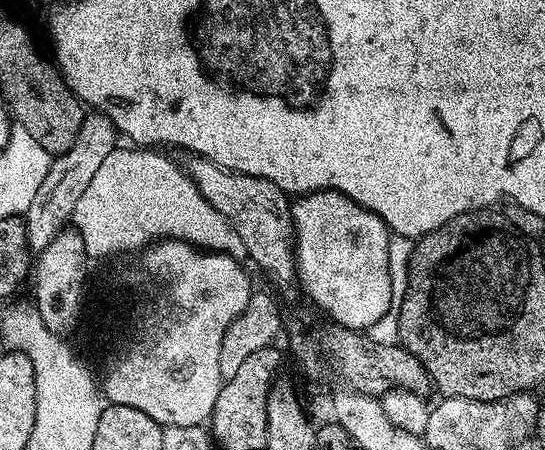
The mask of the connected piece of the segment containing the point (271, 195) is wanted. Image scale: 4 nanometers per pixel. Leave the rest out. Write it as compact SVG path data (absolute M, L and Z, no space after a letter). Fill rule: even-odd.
M192 156L189 159L188 166L186 165L188 177L202 192L213 211L224 216L241 238L243 253L249 254L278 285L295 283L298 275L289 195L265 178L239 174L237 170L226 170L209 158Z

